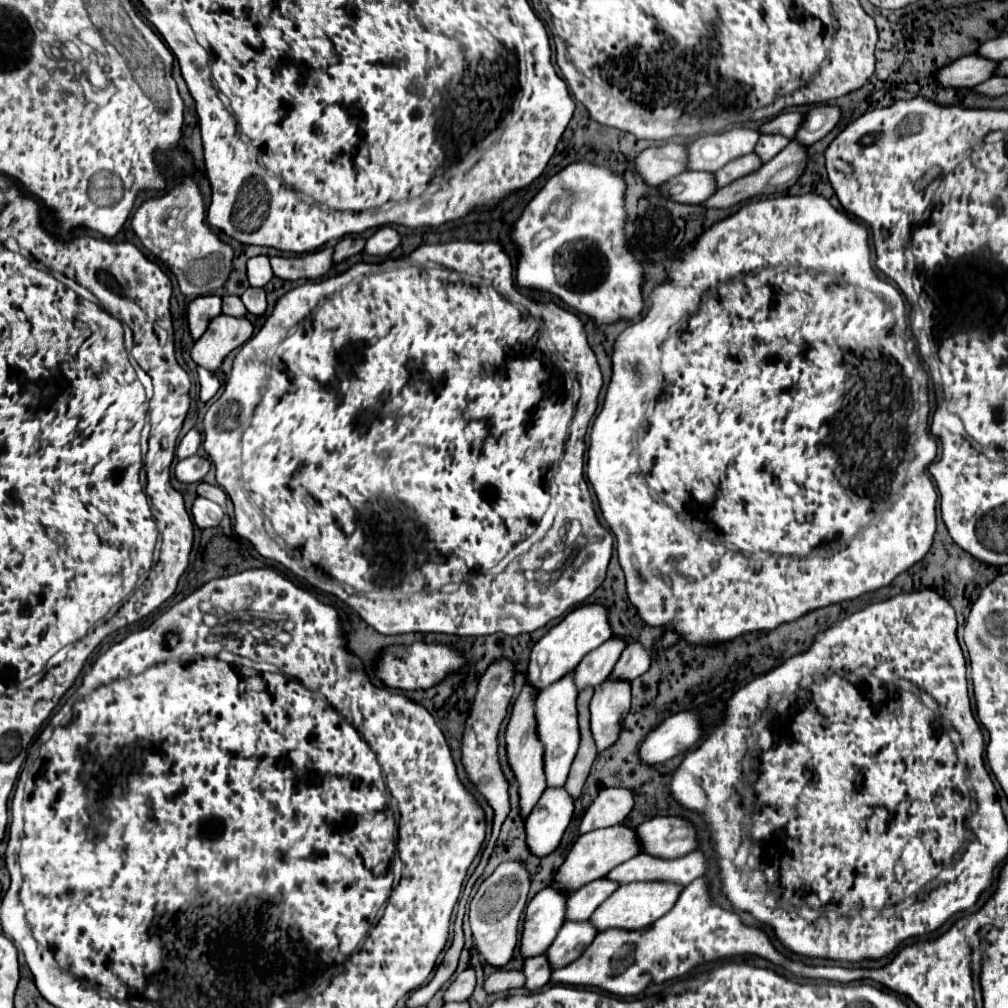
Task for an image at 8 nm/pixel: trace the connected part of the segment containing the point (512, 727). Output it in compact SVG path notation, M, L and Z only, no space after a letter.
M526 683L522 693L518 695L514 709L512 709L512 717L506 729L506 749L508 749L508 761L510 767L520 783L520 807L522 807L522 815L530 815L530 811L534 809L534 805L538 803L542 791L546 789L546 771L544 771L544 745L540 743L540 735L538 735L538 723L536 723L536 689Z

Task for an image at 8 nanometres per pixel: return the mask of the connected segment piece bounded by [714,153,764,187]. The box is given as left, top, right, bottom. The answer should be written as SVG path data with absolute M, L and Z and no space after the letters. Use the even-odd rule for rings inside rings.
M758 153L744 155L744 157L740 157L740 159L724 165L720 171L714 173L716 181L718 181L718 187L724 187L724 185L728 185L728 183L732 183L732 181L736 181L740 177L746 177L752 171L758 171L762 165L764 165L764 161L760 159Z

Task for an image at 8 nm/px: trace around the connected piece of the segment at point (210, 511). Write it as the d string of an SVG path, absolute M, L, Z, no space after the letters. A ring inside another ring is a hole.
M198 497L192 507L192 517L200 529L206 529L206 527L216 527L222 521L224 511L220 505L212 503L210 499Z

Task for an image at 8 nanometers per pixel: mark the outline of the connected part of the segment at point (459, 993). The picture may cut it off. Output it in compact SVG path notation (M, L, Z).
M466 969L448 987L448 991L444 993L444 1001L446 1003L448 1001L464 1001L464 999L468 999L472 995L474 987L476 987L476 971L474 969Z

